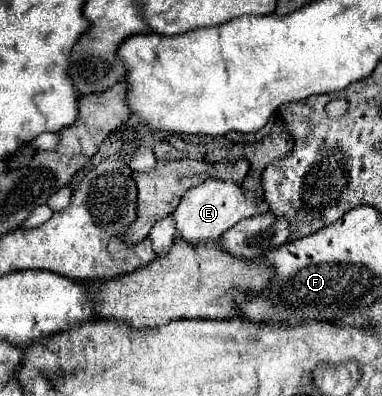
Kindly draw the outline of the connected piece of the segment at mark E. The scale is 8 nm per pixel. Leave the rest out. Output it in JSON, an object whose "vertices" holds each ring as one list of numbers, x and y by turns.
{"vertices":[[207,179,183,195,177,211,173,213,173,219,177,223,177,233,185,241,203,243,203,241,219,241,223,231,229,231,241,219,253,217,253,215,263,215,267,211,269,211,269,207,267,207,265,199,257,199,253,193,243,191,235,181]]}

